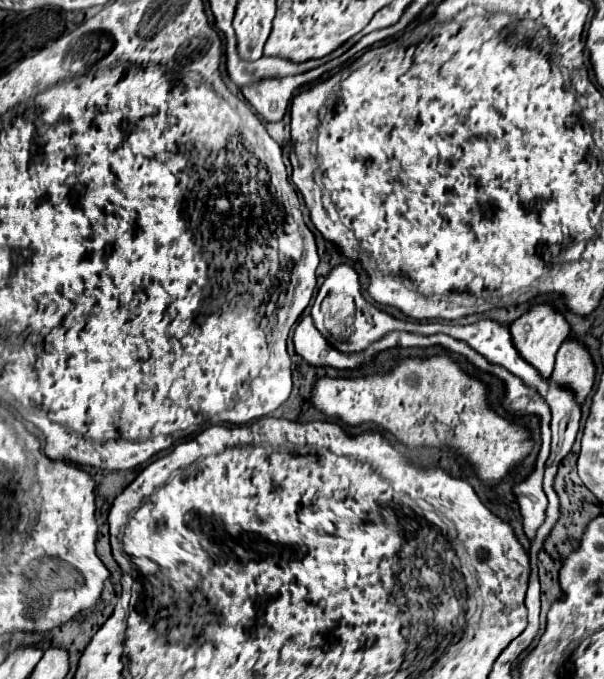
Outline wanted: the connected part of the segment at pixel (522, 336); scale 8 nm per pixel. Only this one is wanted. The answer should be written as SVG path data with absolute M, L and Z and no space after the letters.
M535 305L529 309L529 313L525 313L523 317L519 317L513 325L511 325L511 339L513 345L517 347L519 355L533 365L539 375L551 377L553 365L555 365L555 353L559 351L561 343L569 337L569 323L565 321L565 317L561 313L557 313L551 305Z

